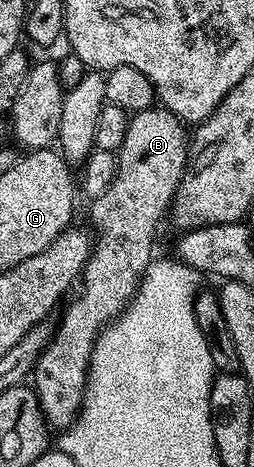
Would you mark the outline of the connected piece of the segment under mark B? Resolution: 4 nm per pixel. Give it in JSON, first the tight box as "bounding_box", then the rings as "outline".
{"bounding_box":[30,108,190,432],"outline":[[[153,108],[150,110],[137,110],[128,119],[128,127],[126,128],[126,140],[122,140],[119,151],[116,154],[116,175],[110,184],[110,188],[106,188],[106,192],[102,192],[102,196],[91,199],[90,206],[92,206],[92,222],[96,225],[94,229],[94,245],[92,253],[88,255],[88,263],[84,266],[84,273],[82,275],[82,286],[84,282],[84,294],[80,294],[68,307],[64,310],[64,315],[60,318],[60,323],[57,321],[54,326],[54,333],[52,339],[48,341],[48,345],[40,351],[40,358],[36,361],[36,368],[30,375],[31,385],[36,392],[36,398],[40,402],[40,410],[44,414],[44,420],[49,427],[55,428],[57,431],[64,432],[71,427],[78,415],[80,415],[80,406],[84,403],[84,385],[88,383],[88,361],[92,359],[92,349],[96,343],[96,338],[100,331],[110,323],[119,318],[121,312],[128,307],[132,297],[136,294],[137,288],[140,286],[140,281],[144,278],[148,266],[154,261],[154,254],[152,254],[152,241],[156,238],[156,225],[160,222],[160,217],[169,213],[172,200],[176,197],[176,190],[180,187],[180,181],[188,168],[188,159],[190,157],[190,134],[186,129],[185,123],[180,118],[171,113],[165,108]]]}

